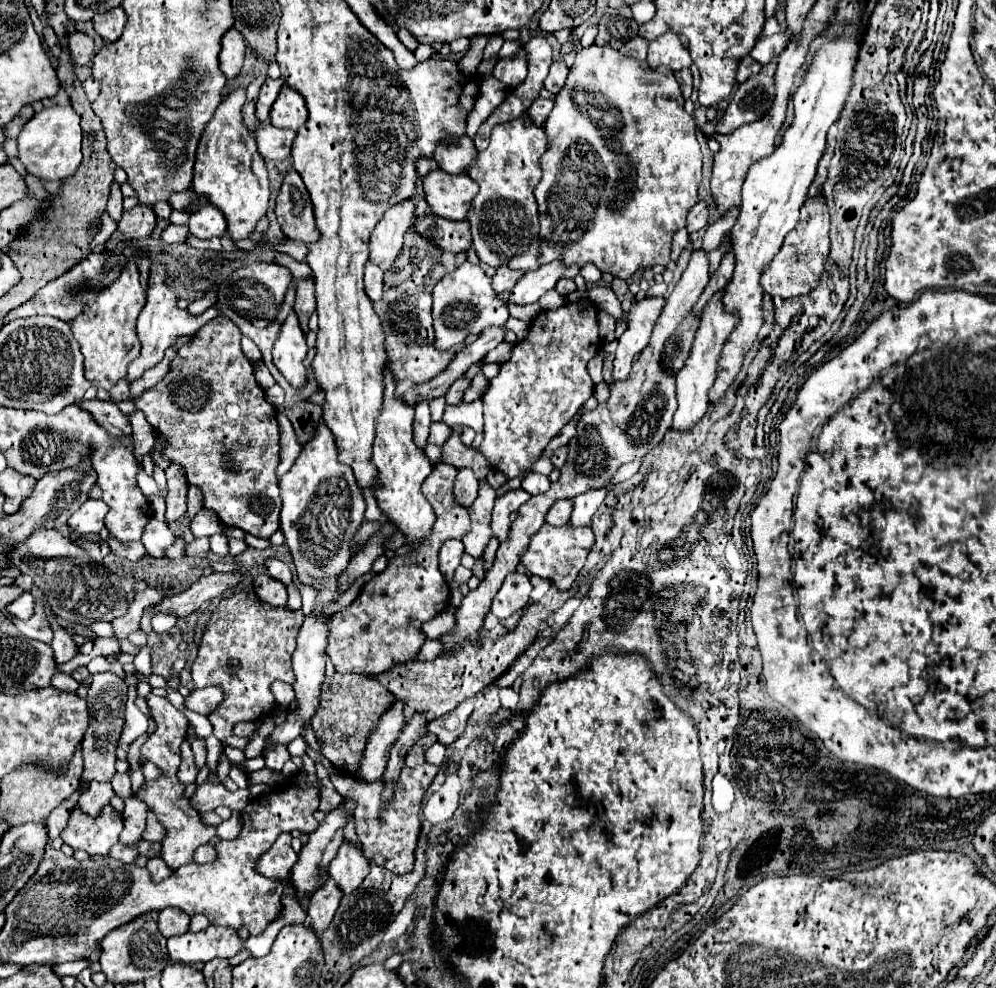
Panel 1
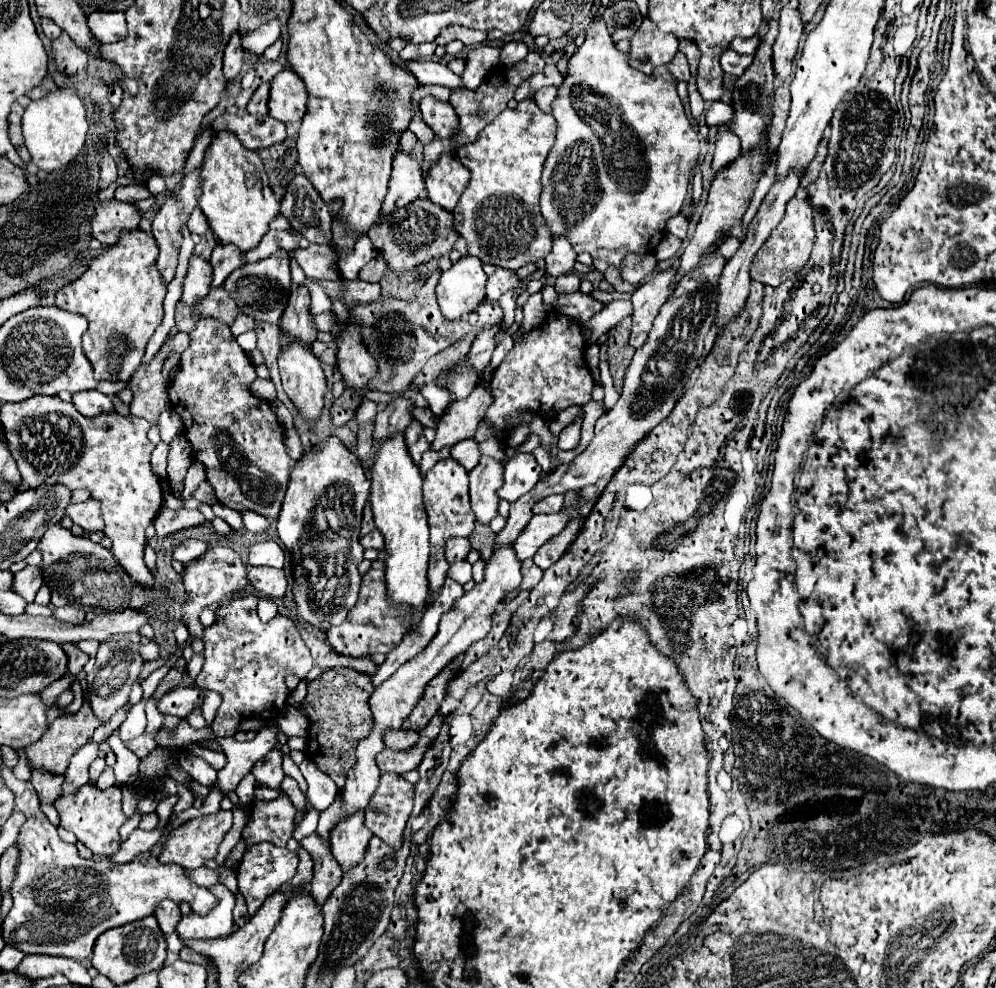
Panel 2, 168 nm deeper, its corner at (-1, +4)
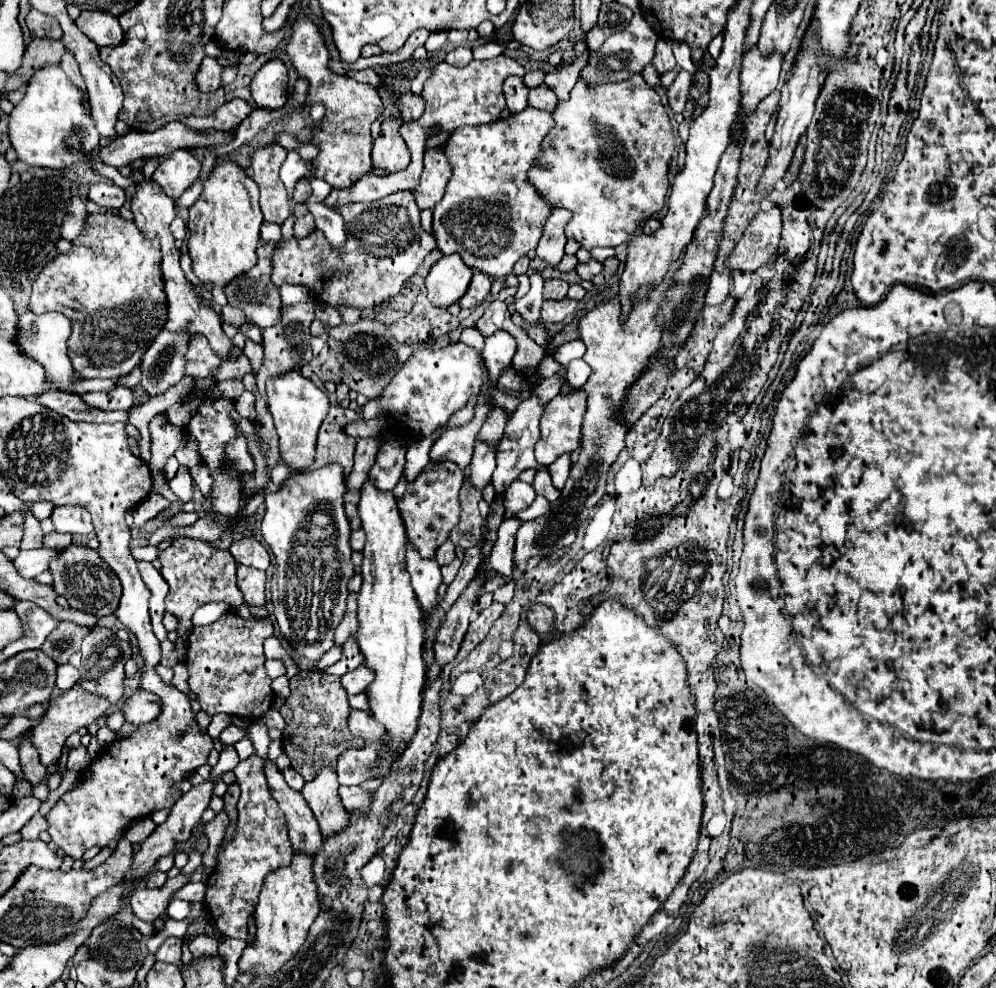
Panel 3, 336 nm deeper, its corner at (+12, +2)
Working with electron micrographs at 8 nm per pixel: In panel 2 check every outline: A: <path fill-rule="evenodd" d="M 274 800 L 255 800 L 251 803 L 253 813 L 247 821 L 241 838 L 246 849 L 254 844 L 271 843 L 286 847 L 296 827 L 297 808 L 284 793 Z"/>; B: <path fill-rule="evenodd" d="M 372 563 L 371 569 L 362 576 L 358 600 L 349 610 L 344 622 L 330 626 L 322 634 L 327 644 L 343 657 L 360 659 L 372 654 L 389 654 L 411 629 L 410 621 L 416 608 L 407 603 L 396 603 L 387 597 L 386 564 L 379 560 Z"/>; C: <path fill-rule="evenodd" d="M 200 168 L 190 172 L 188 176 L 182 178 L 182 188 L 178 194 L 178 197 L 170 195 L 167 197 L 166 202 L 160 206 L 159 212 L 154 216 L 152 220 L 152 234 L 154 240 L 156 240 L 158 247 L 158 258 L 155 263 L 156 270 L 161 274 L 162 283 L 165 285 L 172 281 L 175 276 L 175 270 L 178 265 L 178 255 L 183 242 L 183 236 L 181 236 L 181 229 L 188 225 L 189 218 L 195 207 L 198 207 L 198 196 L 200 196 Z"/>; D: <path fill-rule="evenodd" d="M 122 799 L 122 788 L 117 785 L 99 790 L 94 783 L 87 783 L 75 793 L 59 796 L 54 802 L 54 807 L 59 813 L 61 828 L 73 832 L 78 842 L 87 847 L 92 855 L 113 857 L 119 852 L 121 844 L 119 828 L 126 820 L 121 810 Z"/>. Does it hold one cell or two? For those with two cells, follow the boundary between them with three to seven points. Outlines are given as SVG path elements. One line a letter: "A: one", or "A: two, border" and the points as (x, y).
A: one
B: one
C: one
D: one

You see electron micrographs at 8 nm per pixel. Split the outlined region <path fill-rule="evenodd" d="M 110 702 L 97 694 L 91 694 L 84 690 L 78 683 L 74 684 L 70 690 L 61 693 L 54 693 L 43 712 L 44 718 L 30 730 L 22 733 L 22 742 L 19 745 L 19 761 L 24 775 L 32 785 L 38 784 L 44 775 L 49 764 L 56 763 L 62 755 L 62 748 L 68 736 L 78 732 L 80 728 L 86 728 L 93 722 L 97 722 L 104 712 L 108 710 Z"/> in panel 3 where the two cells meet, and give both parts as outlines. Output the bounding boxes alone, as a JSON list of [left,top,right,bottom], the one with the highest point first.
[[31,683,110,767],[19,729,46,785]]

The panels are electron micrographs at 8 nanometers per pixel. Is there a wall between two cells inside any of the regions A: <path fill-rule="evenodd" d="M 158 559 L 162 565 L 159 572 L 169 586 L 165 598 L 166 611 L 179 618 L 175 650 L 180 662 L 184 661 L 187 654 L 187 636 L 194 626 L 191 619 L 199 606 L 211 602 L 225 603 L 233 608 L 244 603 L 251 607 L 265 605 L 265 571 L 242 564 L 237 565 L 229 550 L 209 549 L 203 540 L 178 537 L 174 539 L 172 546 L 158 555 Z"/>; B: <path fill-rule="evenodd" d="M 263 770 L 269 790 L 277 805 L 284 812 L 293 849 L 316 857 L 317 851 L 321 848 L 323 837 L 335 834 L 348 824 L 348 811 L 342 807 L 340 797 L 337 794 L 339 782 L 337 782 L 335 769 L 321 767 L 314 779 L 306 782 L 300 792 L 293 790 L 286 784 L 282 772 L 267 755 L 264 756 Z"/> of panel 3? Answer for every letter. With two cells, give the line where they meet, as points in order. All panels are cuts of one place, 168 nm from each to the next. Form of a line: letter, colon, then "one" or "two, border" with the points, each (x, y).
A: two, border (237, 565), (236, 585), (245, 602)
B: two, border (300, 792), (313, 814), (323, 836)

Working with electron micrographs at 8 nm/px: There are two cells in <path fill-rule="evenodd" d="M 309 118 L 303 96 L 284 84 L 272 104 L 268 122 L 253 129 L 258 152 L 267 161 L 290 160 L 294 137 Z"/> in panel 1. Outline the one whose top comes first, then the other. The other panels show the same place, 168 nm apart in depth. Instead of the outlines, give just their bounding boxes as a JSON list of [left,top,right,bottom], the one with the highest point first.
[[269,84,309,131],[252,122,296,162]]

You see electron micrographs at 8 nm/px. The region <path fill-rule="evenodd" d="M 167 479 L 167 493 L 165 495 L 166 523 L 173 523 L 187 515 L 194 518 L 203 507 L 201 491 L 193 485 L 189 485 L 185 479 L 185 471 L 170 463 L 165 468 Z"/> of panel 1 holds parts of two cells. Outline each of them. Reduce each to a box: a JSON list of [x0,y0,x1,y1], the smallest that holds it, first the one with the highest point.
[[165,463,189,523],[187,485,203,519]]

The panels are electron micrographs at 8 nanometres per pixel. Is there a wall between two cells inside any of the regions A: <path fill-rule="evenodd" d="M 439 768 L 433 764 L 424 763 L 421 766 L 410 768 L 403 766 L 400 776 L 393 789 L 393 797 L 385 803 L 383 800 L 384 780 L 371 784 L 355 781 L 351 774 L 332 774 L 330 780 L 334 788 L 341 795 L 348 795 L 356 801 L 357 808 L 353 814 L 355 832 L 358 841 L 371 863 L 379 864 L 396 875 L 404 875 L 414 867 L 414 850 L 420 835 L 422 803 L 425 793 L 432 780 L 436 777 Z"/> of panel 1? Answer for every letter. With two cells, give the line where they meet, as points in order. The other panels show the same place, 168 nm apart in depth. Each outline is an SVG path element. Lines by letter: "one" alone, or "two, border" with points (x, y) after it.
A: one

